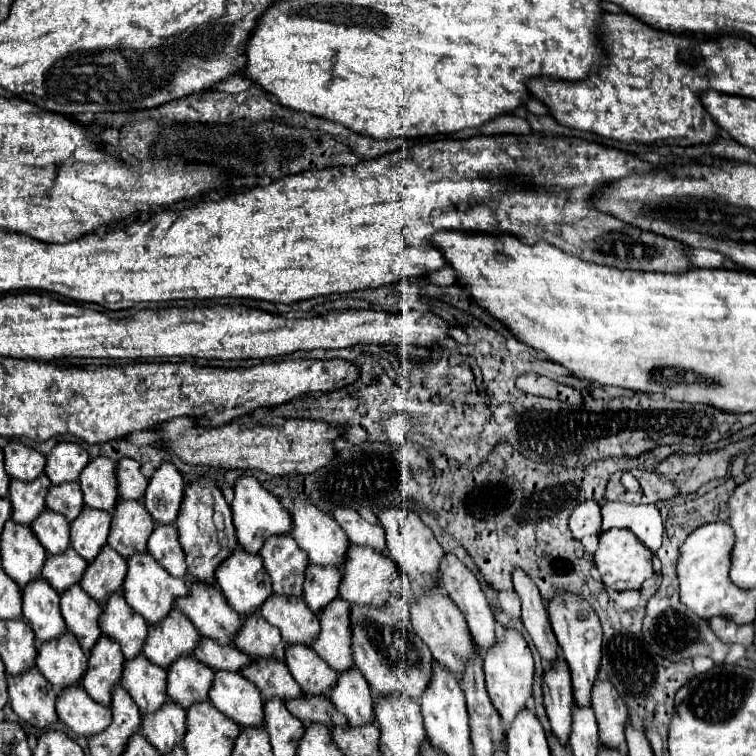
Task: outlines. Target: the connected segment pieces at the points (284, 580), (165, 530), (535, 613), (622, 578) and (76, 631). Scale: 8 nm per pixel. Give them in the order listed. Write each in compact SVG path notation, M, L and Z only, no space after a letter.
M273 536L261 550L263 564L273 580L273 590L279 596L303 596L307 554L291 536Z
M157 526L157 530L153 530L151 538L149 538L149 552L153 554L153 558L175 578L185 578L185 552L181 550L181 542L179 542L179 534L175 526Z
M515 570L513 584L515 584L515 592L521 598L521 610L523 610L521 620L523 620L525 630L529 632L541 658L555 662L559 658L559 644L551 630L549 614L547 614L547 608L543 606L537 586L533 586L533 582L529 582L529 578L521 574L521 570Z
M613 528L601 532L599 548L595 552L595 568L601 574L601 580L607 588L623 592L623 590L639 590L641 584L653 576L653 554L637 540L631 530Z
M77 584L77 586L71 586L65 594L61 594L61 614L67 622L69 632L77 638L85 654L91 654L97 638L101 636L99 602L89 598Z

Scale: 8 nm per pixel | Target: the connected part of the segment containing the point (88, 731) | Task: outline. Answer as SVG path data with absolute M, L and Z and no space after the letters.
M81 686L65 690L65 694L57 698L57 714L67 728L85 738L101 734L111 724L109 708L93 702Z

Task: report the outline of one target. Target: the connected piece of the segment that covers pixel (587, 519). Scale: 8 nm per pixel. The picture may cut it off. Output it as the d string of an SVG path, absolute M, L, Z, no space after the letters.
M591 500L579 504L569 518L569 530L575 540L581 540L583 536L589 536L589 534L599 534L601 532L599 504L591 502Z

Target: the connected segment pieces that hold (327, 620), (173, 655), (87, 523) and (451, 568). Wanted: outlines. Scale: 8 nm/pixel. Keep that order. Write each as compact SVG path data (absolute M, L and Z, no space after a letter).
M337 602L325 606L325 612L319 614L321 622L321 638L317 638L317 646L311 646L337 674L343 674L353 668L353 632L351 632L351 606L347 602Z
M173 610L161 626L149 626L149 638L145 640L145 658L161 668L169 668L173 662L185 656L193 656L201 636L195 626L181 614Z
M85 508L85 512L81 512L81 518L71 524L71 548L87 562L93 562L93 558L97 558L101 548L107 544L109 526L109 512Z
M447 554L445 568L441 568L441 580L449 598L463 612L477 648L481 652L489 650L497 642L495 618L477 578L453 554Z

